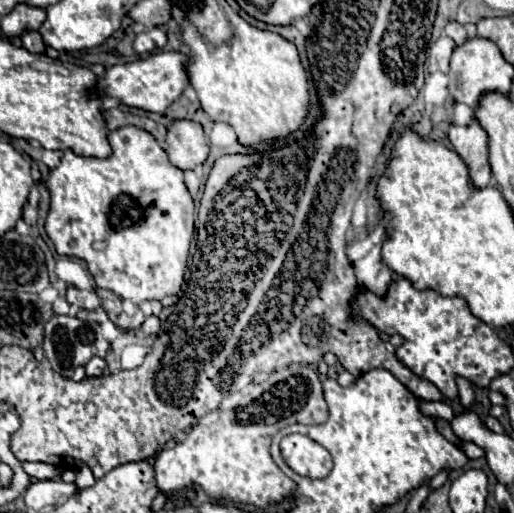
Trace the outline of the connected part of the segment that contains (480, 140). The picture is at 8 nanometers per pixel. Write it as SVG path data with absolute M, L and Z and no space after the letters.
M471 122L467 126L451 126L449 140L455 152L469 164L473 184L477 188L485 188L491 180L487 132L477 122Z

